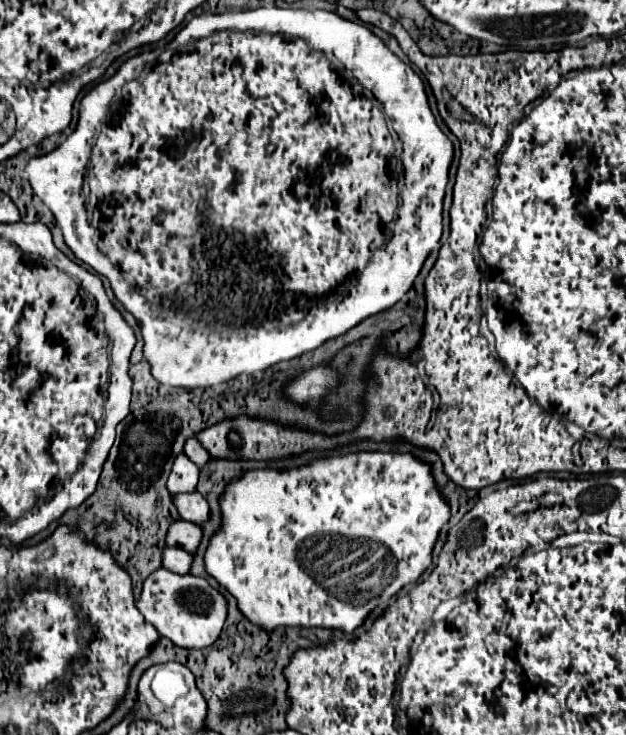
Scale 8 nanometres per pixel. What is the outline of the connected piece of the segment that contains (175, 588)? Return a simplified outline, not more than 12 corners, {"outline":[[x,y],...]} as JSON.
{"outline":[[165,568],[137,608],[181,648],[211,646],[227,616],[205,578]]}

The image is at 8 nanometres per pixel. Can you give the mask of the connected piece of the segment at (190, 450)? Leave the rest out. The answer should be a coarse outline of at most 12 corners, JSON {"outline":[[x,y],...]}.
{"outline":[[197,438],[185,440],[183,452],[203,466],[209,460],[209,452]]}

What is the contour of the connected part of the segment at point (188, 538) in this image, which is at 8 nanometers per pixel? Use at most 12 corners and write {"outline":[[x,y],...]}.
{"outline":[[187,520],[171,522],[167,546],[195,552],[201,528]]}

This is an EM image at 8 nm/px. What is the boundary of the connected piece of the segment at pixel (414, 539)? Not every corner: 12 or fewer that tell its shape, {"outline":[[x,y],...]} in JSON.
{"outline":[[411,452],[259,468],[203,562],[239,612],[353,634],[431,566]]}

